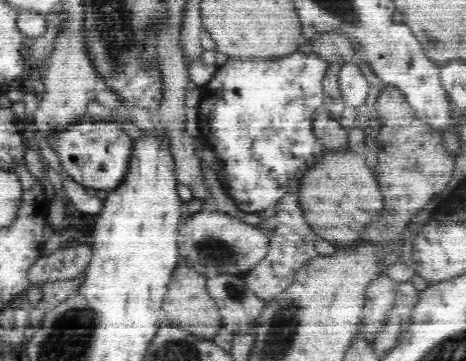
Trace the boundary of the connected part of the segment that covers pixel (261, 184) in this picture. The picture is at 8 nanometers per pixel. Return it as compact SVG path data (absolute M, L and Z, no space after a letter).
M309 49L301 50L282 56L281 58L262 60L260 58L246 58L245 60L237 60L229 58L224 65L218 67L214 77L207 84L201 86L203 93L208 93L206 104L203 109L203 120L200 126L200 136L203 143L210 148L217 156L218 179L226 195L232 200L232 203L240 210L246 213L256 213L266 211L266 209L276 208L276 205L290 192L290 183L294 173L305 171L314 161L314 155L319 150L318 139L314 134L315 113L323 107L323 89L322 89L322 73L327 67L321 56L315 54Z

